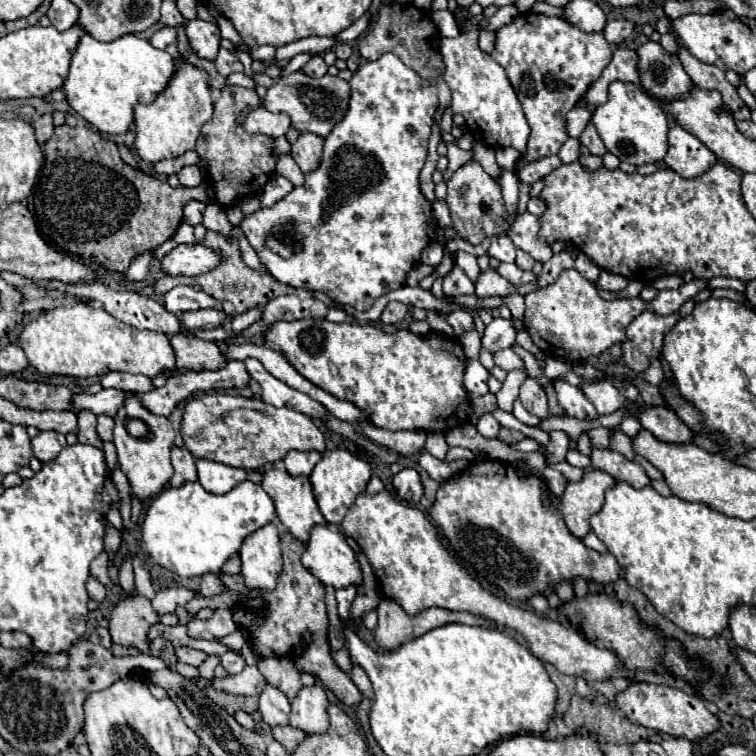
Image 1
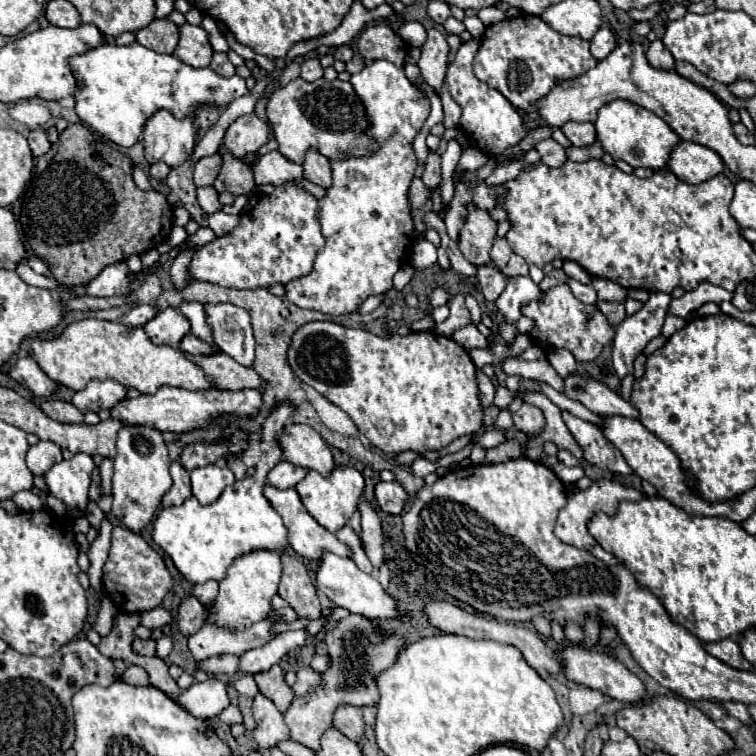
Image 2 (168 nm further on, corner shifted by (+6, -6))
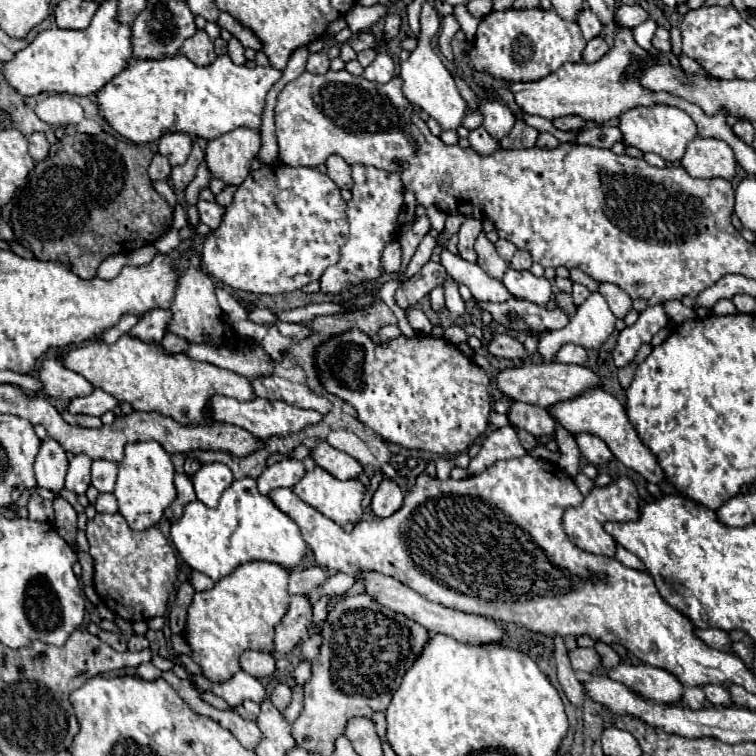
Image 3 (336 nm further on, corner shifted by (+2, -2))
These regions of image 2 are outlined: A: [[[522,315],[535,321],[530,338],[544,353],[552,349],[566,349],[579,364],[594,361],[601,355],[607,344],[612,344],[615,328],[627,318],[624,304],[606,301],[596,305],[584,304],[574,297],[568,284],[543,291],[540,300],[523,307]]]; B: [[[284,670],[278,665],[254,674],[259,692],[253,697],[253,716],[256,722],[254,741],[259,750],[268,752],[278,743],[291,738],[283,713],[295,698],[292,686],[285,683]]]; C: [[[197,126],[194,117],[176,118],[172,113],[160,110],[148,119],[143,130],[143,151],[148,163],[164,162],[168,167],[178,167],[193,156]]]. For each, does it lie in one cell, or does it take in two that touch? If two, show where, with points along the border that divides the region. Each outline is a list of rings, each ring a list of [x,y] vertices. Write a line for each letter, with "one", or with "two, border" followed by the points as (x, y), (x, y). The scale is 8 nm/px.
A: two, border (596, 305), (596, 308), (614, 328)
B: two, border (258, 692), (265, 694), (282, 713)
C: one

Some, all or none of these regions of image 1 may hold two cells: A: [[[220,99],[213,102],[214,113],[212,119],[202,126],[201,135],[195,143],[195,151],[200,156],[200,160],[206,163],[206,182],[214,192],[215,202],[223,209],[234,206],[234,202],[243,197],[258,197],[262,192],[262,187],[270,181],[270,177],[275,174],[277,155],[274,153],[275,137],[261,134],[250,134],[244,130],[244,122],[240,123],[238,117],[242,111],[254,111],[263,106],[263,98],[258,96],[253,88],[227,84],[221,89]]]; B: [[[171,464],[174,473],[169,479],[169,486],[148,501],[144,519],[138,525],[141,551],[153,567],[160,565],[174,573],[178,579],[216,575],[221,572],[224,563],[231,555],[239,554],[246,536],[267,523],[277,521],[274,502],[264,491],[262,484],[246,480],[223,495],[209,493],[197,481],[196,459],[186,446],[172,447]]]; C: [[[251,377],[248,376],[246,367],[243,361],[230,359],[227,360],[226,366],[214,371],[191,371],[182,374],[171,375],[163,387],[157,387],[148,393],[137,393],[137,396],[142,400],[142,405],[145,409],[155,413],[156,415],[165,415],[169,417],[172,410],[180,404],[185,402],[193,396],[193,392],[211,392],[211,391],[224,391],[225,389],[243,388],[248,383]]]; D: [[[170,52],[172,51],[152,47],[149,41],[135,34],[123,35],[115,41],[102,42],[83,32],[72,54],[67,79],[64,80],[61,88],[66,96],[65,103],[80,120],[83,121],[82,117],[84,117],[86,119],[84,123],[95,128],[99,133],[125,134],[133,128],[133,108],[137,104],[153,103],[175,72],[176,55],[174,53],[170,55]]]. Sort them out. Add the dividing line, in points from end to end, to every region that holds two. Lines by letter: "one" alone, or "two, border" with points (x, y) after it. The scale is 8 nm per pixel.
A: one
B: two, border (196, 480), (188, 480), (178, 486), (169, 486)
C: one
D: one

